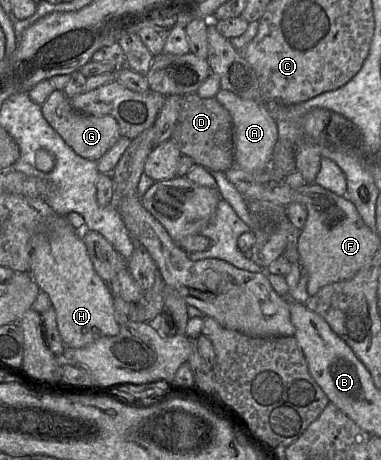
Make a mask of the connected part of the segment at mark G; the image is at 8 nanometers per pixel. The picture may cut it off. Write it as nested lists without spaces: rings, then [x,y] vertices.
[[[54,90],[41,106],[42,115],[64,142],[79,156],[98,161],[121,137],[117,121],[110,115],[92,116],[75,111],[62,91]]]

